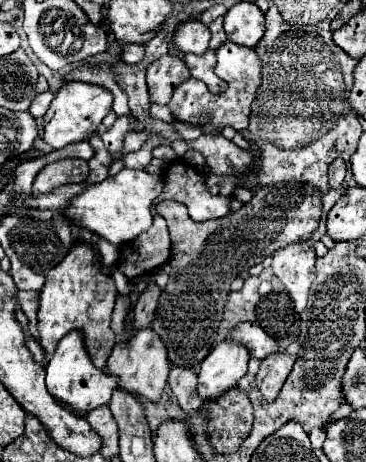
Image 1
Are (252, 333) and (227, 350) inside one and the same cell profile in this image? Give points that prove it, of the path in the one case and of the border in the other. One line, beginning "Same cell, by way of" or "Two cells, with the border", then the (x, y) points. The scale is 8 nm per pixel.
Two cells, with the border (227, 338), (234, 340), (235, 342), (241, 343), (243, 344), (243, 346), (246, 346), (249, 349), (250, 357)

